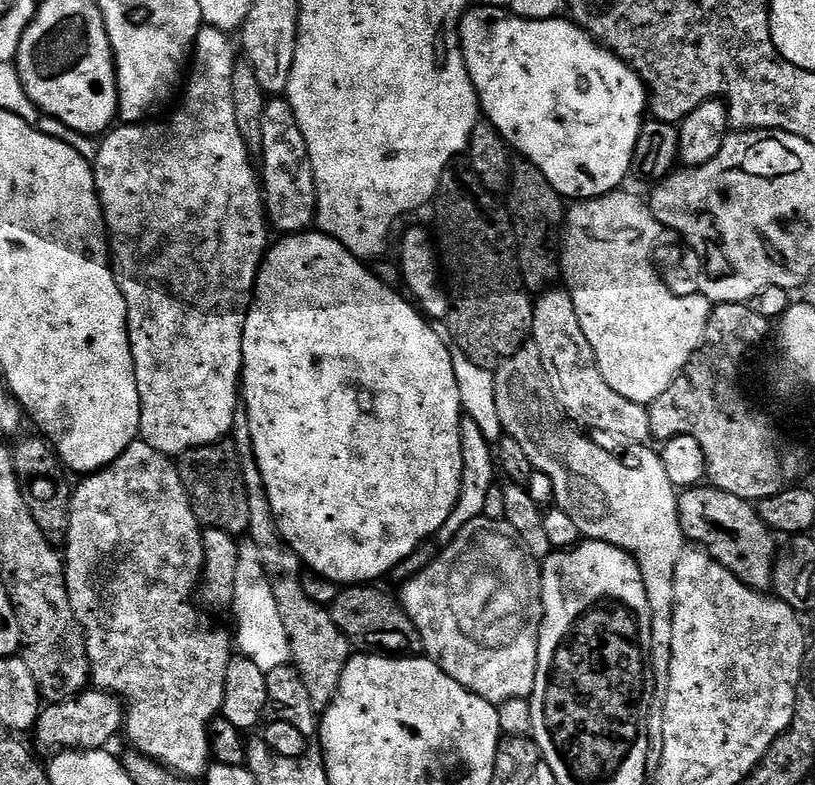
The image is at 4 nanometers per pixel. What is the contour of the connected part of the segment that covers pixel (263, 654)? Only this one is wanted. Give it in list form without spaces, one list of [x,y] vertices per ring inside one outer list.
[[[244,542],[239,545],[239,549],[234,596],[230,607],[232,612],[236,611],[234,644],[239,655],[250,658],[258,670],[267,673],[291,661],[290,638],[286,638],[286,626],[282,626],[282,614],[278,614],[278,602],[274,602],[274,590],[270,590],[266,570],[262,570],[258,546]]]

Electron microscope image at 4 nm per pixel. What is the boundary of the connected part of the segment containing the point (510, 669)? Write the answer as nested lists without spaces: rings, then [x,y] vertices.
[[[479,516],[474,522],[462,526],[460,533],[449,544],[443,545],[437,551],[434,562],[430,562],[430,566],[426,566],[426,570],[422,570],[411,576],[409,580],[403,581],[401,588],[404,589],[401,590],[400,596],[398,595],[398,603],[410,618],[410,622],[414,622],[414,626],[422,638],[423,655],[434,661],[446,674],[450,674],[450,678],[454,678],[454,682],[466,686],[466,690],[470,690],[474,694],[486,698],[490,703],[499,706],[509,699],[529,699],[534,690],[534,674],[538,666],[540,623],[544,617],[544,603],[540,593],[541,571],[541,565],[535,559],[530,558],[528,549],[524,547],[524,541],[516,535],[516,531],[508,525],[507,520],[490,521],[484,516]]]

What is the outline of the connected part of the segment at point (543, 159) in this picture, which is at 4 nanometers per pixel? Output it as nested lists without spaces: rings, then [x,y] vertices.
[[[473,6],[460,19],[460,49],[464,55],[466,70],[476,87],[476,93],[480,95],[480,110],[483,119],[496,128],[497,134],[513,153],[521,152],[524,155],[521,157],[527,163],[538,166],[538,170],[542,170],[546,182],[550,182],[550,186],[554,186],[554,190],[562,198],[579,202],[581,200],[597,200],[599,196],[609,196],[623,185],[620,183],[624,179],[629,179],[634,158],[634,146],[638,142],[638,134],[646,123],[646,113],[649,111],[649,89],[645,88],[642,78],[631,66],[621,62],[609,48],[603,48],[598,40],[588,32],[583,32],[577,24],[572,23],[571,19],[523,20],[513,16],[503,7],[500,8]]]

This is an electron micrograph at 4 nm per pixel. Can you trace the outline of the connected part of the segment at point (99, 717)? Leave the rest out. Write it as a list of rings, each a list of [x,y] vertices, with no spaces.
[[[97,691],[96,696],[71,696],[57,704],[49,703],[36,719],[34,737],[44,748],[51,750],[79,750],[91,752],[109,747],[112,736],[121,735],[124,727],[125,707],[119,696]]]

